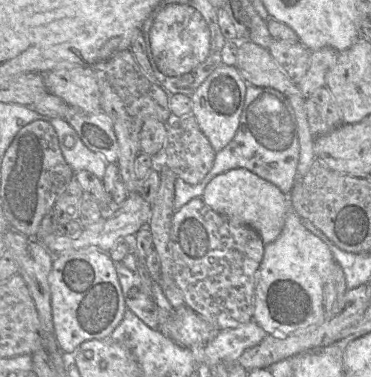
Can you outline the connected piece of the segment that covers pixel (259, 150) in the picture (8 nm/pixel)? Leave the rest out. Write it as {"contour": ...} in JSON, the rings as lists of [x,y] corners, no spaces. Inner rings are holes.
{"contour":[[[247,85],[244,107],[235,136],[227,146],[216,153],[211,170],[199,184],[190,185],[181,178],[176,179],[174,210],[178,211],[194,198],[201,198],[206,186],[216,176],[235,168],[245,168],[289,195],[296,182],[299,153],[297,121],[288,99],[273,88]]]}

